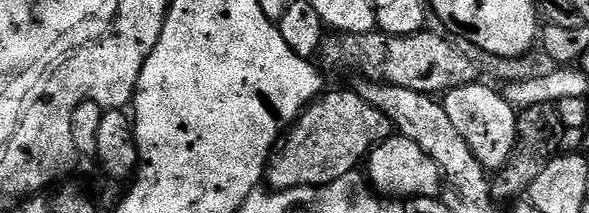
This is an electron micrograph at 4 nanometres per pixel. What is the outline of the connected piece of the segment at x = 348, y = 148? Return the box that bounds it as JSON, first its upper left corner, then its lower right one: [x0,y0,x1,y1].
[266,89,392,190]

